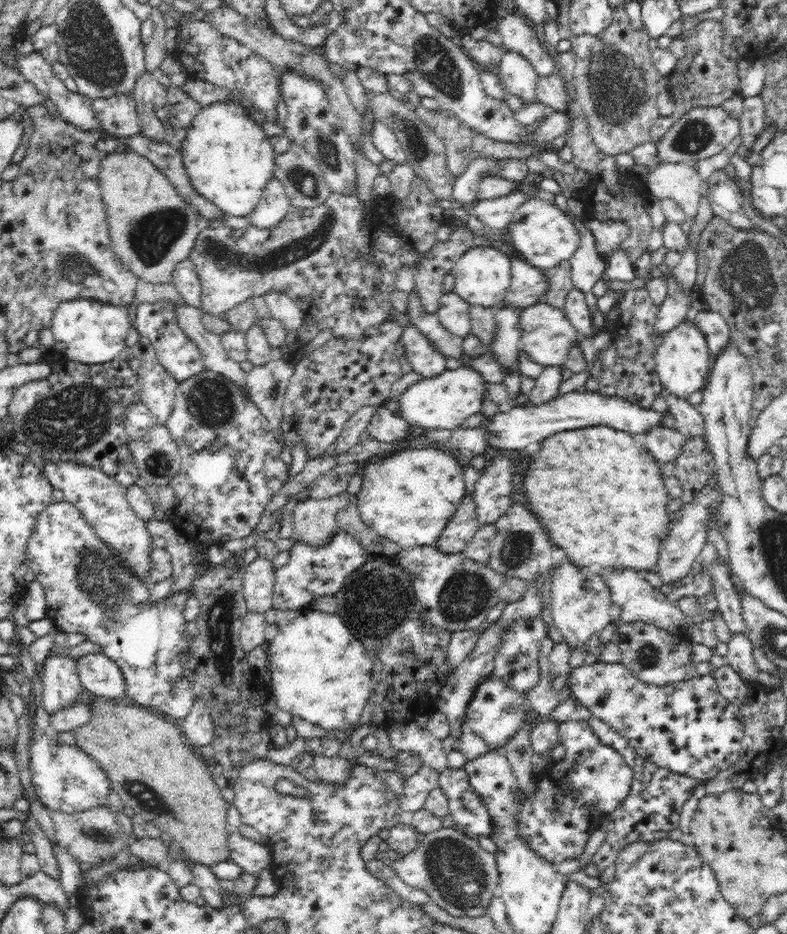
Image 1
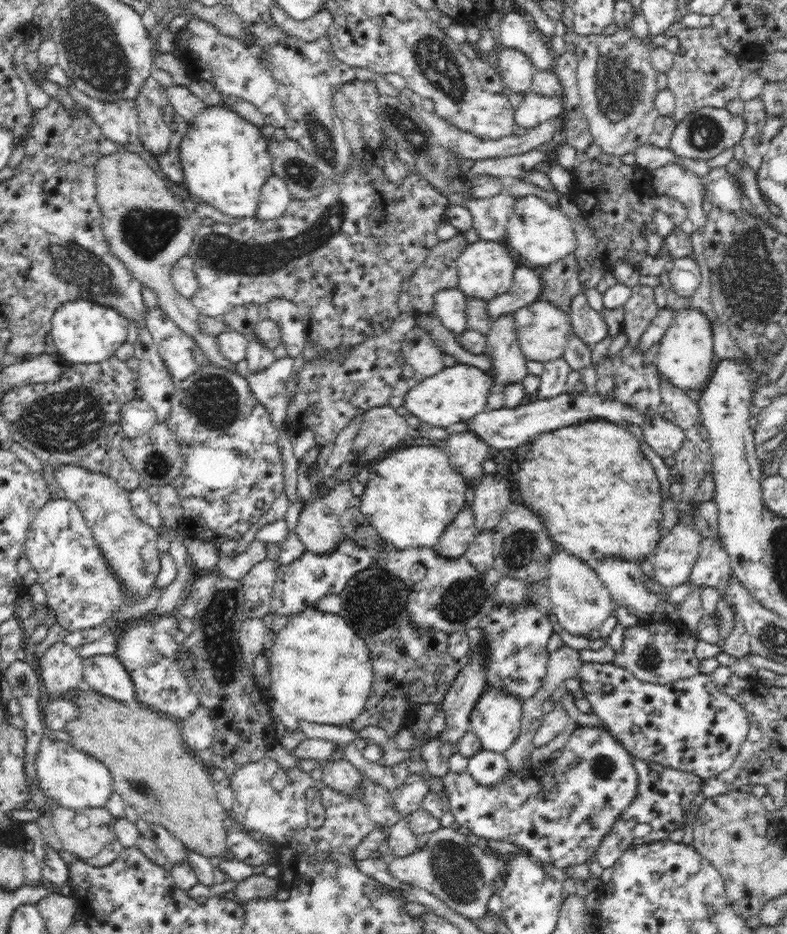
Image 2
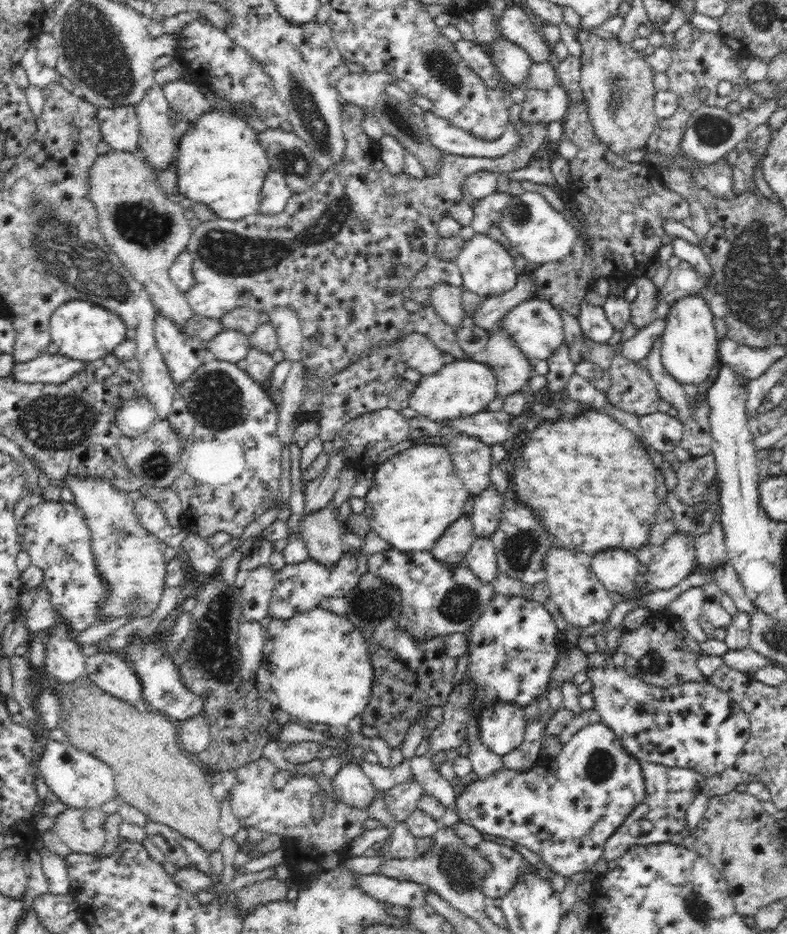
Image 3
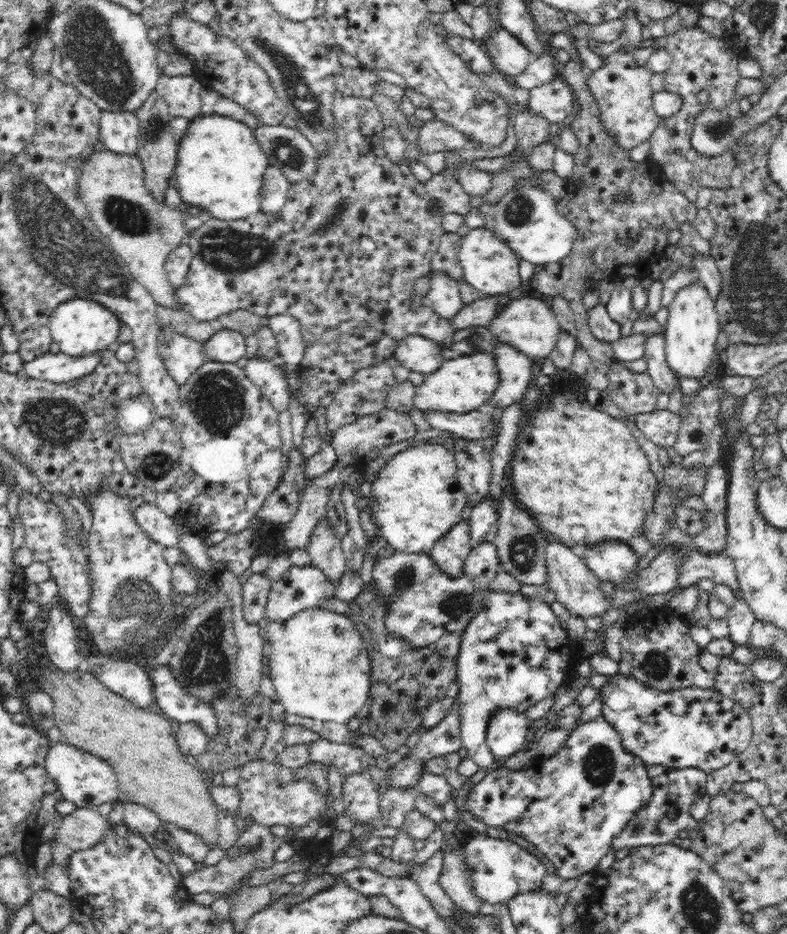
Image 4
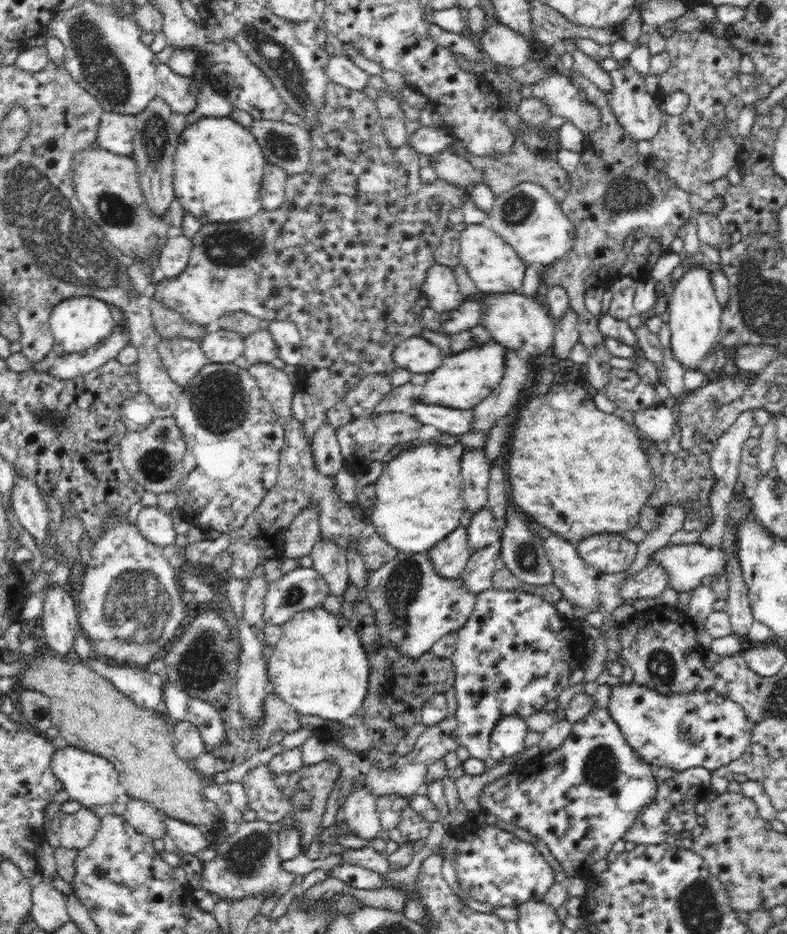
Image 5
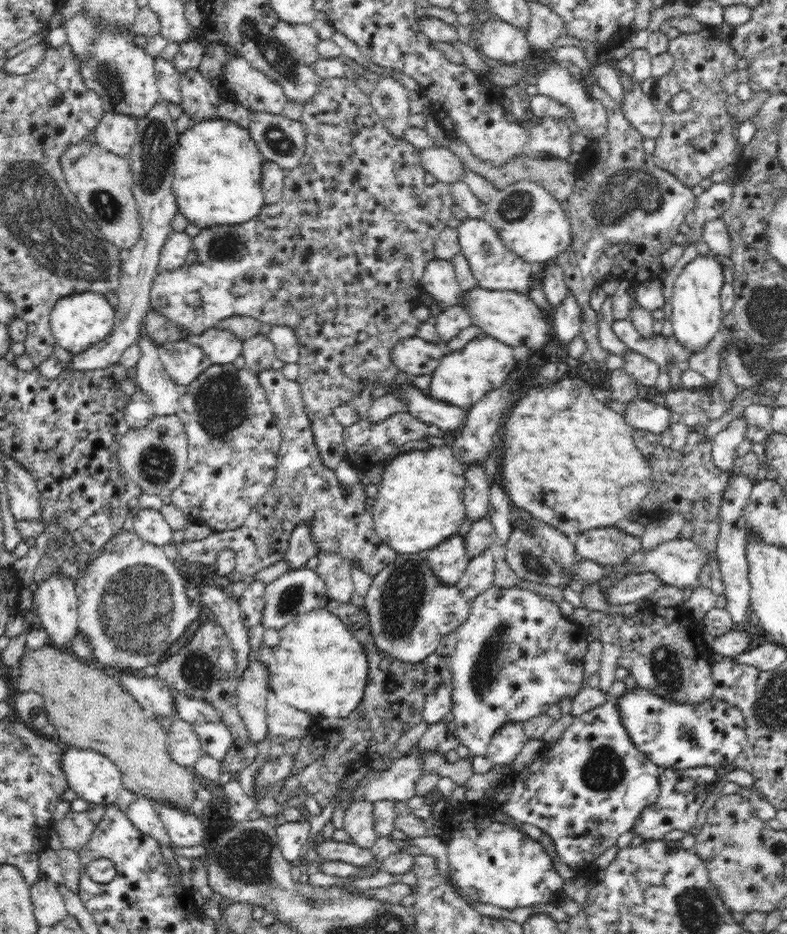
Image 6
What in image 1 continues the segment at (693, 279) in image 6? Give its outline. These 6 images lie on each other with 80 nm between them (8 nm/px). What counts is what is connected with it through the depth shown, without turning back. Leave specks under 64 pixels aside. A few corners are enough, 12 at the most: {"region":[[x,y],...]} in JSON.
{"region":[[690,321],[654,352],[663,389],[682,399],[708,383],[712,355]]}

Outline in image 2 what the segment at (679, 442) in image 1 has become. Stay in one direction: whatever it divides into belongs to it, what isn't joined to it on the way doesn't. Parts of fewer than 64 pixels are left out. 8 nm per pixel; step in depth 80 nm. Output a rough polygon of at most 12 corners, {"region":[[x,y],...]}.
{"region":[[659,414],[641,429],[646,444],[663,459],[685,439],[680,427]]}

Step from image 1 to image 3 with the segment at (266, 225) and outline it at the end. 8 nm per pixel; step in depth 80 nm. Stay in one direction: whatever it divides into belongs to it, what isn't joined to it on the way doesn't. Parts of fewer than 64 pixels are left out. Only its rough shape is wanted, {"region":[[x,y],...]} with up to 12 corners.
{"region":[[270,171],[259,212],[281,213],[292,195],[284,175]]}

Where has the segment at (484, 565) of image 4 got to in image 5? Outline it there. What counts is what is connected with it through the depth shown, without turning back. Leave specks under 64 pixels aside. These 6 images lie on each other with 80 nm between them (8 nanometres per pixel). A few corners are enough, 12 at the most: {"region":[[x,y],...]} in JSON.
{"region":[[501,544],[473,551],[461,579],[470,592],[491,588],[505,569]]}

